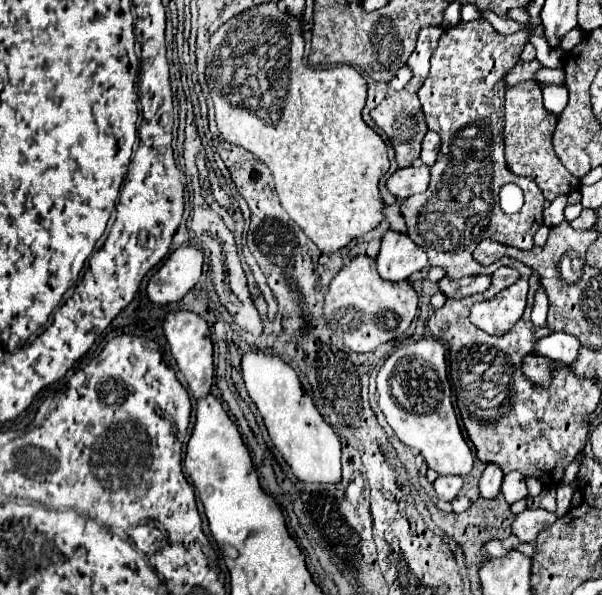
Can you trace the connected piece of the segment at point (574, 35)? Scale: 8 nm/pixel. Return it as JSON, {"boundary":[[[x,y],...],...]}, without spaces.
{"boundary":[[[573,28],[567,36],[563,36],[563,40],[561,40],[561,50],[565,50],[565,52],[569,52],[569,50],[573,50],[579,42],[581,42],[581,38],[583,38],[583,34],[581,34],[581,30],[579,28]]]}

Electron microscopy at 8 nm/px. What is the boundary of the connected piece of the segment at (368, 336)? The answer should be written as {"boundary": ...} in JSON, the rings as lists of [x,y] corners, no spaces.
{"boundary":[[[359,254],[351,258],[331,280],[327,294],[323,316],[329,328],[355,352],[371,352],[379,344],[395,340],[405,334],[409,324],[417,314],[417,292],[409,286],[409,282],[389,282],[377,274],[375,260],[367,254]]]}

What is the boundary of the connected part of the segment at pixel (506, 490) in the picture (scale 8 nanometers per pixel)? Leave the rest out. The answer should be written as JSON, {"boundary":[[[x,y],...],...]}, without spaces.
{"boundary":[[[509,472],[509,474],[505,474],[503,484],[501,484],[501,492],[503,492],[503,496],[505,496],[505,500],[507,500],[509,504],[525,498],[525,496],[527,496],[525,478],[523,478],[519,472]]]}

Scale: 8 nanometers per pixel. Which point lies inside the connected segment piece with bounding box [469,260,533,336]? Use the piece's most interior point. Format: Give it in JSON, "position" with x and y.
{"position":[495,316]}

